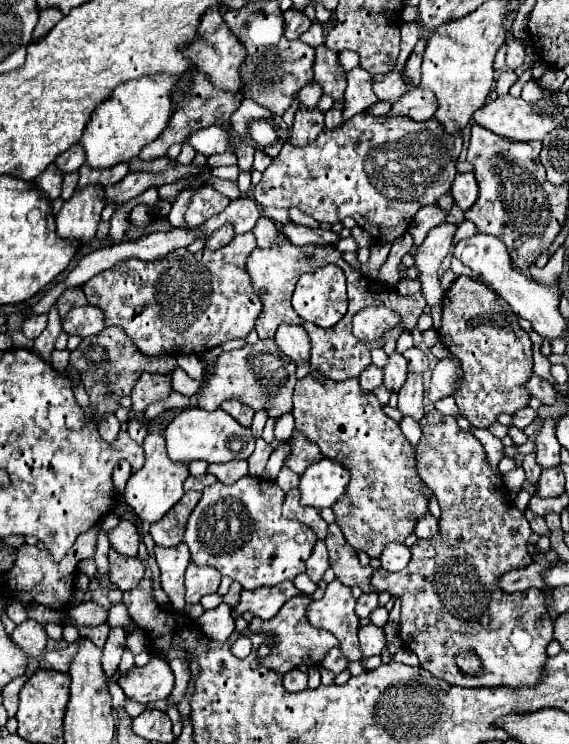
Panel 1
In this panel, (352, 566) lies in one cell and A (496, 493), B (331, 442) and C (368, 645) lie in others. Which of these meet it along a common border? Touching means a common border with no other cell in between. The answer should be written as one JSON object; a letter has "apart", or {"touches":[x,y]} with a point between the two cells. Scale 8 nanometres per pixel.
{"A":{"touches":[369,581]},"B":{"touches":[345,538]},"C":"apart"}

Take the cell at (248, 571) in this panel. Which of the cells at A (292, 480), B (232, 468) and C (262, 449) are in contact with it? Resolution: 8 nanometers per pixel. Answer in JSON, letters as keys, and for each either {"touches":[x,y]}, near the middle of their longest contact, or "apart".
{"A":{"touches":[279,487]},"B":{"touches":[233,482]},"C":{"touches":[254,476]}}

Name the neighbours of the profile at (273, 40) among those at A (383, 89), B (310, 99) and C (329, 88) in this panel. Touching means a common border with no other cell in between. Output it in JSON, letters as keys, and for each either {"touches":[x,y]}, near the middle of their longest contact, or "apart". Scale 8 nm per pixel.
{"A":"apart","B":{"touches":[304,86]},"C":{"touches":[312,64]}}

